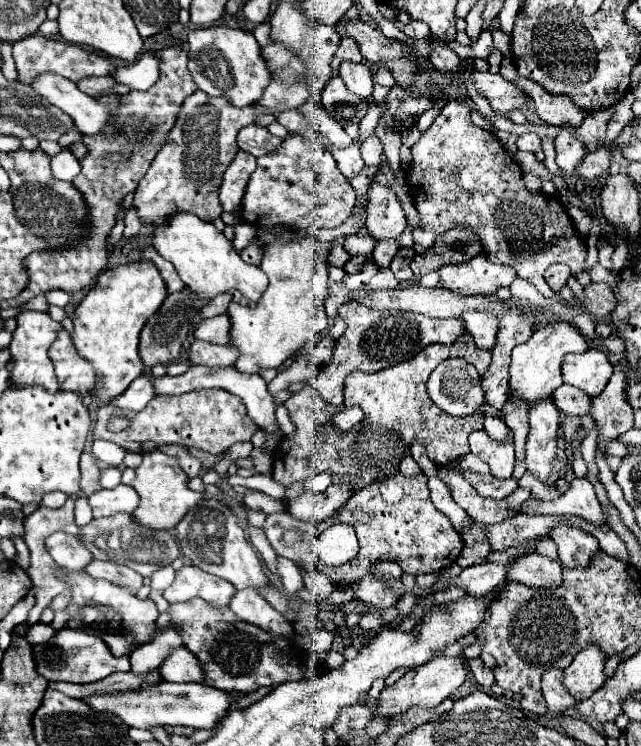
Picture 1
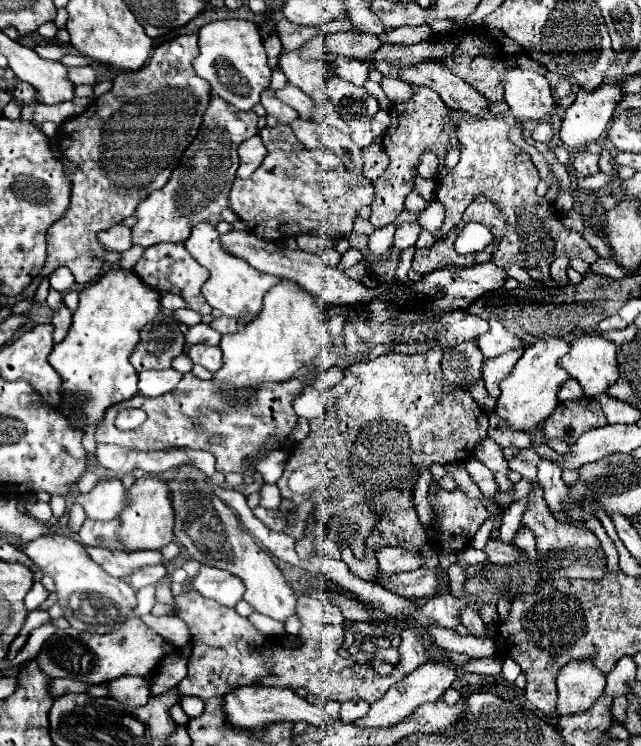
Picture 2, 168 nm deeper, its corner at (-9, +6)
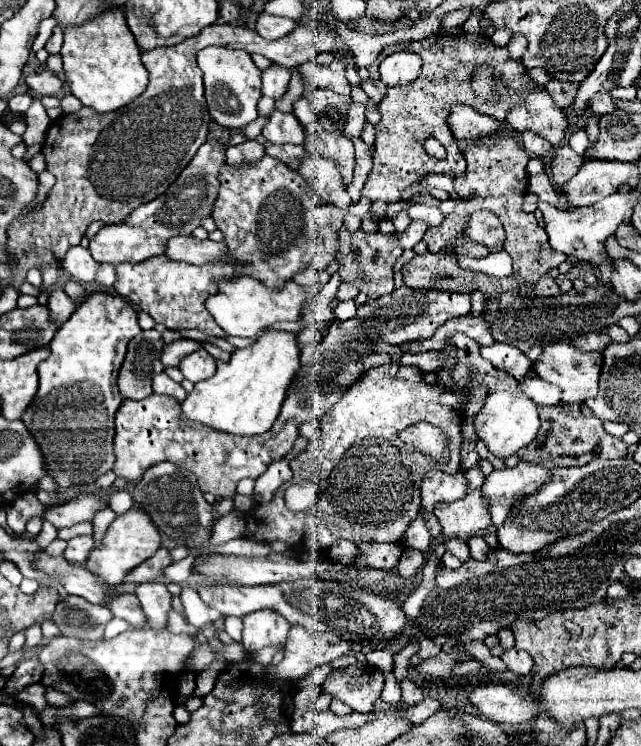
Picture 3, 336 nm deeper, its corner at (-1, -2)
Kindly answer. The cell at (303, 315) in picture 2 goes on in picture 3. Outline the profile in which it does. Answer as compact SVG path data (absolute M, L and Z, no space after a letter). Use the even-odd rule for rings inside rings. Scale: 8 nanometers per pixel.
M264 329L252 345L248 345L246 349L236 349L230 355L230 361L218 361L214 377L196 383L194 391L188 393L188 397L182 403L182 417L192 419L192 421L200 421L208 427L214 427L218 431L228 431L234 435L266 433L272 427L272 423L276 421L280 407L286 399L286 393L290 389L290 383L300 369L300 353L302 353L302 349L300 349L296 333Z

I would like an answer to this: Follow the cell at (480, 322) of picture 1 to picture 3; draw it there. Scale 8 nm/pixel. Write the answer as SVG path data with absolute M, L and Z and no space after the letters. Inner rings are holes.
M494 343L490 347L482 347L480 349L482 357L488 359L496 369L502 369L506 373L510 373L514 379L520 379L528 373L532 361L516 347L506 345L506 343Z

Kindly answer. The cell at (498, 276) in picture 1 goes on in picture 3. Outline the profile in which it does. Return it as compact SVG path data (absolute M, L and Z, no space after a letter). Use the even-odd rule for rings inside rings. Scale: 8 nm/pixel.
M406 285L400 289L394 289L392 293L368 301L364 305L358 305L358 311L352 319L342 321L342 323L332 323L326 337L322 339L322 343L316 345L308 345L302 347L302 355L306 357L306 361L302 361L302 367L290 387L290 393L286 397L286 403L282 405L282 411L276 419L276 423L272 425L272 429L264 435L256 435L256 437L238 437L238 435L230 435L230 433L220 433L214 431L212 427L206 427L198 421L190 421L190 419L182 419L182 405L178 399L172 399L168 395L150 395L146 399L140 401L132 401L126 399L118 413L116 413L116 435L114 435L114 455L116 455L116 463L112 467L112 471L118 477L126 477L130 479L134 485L140 481L140 475L160 463L160 461L172 461L178 467L190 469L200 483L202 491L208 491L216 497L234 497L236 495L236 485L240 479L244 477L252 477L256 479L260 473L266 471L266 467L272 461L278 461L282 457L286 457L286 453L292 449L296 437L298 437L298 425L302 425L304 421L310 419L320 419L320 389L324 385L330 385L334 381L338 381L338 385L344 389L348 387L348 383L354 383L364 367L360 363L364 353L370 353L370 345L372 343L388 343L388 345L404 345L410 341L418 341L418 339L428 339L434 335L434 331L444 325L448 319L454 317L462 317L470 313L470 293L452 293L452 291L434 291L434 289L408 289Z

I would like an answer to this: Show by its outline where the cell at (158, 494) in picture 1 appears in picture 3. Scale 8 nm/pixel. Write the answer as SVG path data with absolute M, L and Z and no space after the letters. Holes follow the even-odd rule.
M132 507L128 509L126 513L118 515L108 531L104 533L104 539L102 539L102 545L92 549L88 561L86 561L86 567L88 571L96 573L98 581L108 589L108 591L114 591L118 585L124 583L124 575L140 565L142 561L146 561L148 557L152 557L156 551L160 549L160 533L156 529L156 525L152 523L152 519L148 517L148 513L142 509L142 507Z

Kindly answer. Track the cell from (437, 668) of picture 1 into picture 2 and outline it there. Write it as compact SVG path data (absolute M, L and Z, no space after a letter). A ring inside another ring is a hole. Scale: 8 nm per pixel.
M438 661L438 663L424 663L420 665L414 673L406 675L402 681L394 683L386 695L372 703L370 705L370 711L364 719L358 719L356 723L360 723L360 727L380 727L380 729L388 729L396 723L400 723L404 717L412 715L412 711L416 707L420 707L422 703L428 703L428 701L438 701L442 697L442 693L454 683L456 679L456 671L454 671L454 665L450 663L444 663L444 661Z

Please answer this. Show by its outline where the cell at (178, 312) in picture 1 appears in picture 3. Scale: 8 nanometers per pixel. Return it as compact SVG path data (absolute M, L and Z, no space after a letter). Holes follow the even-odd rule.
M132 339L118 375L118 389L124 399L144 399L152 395L152 377L162 373L162 353L164 341L142 341Z

